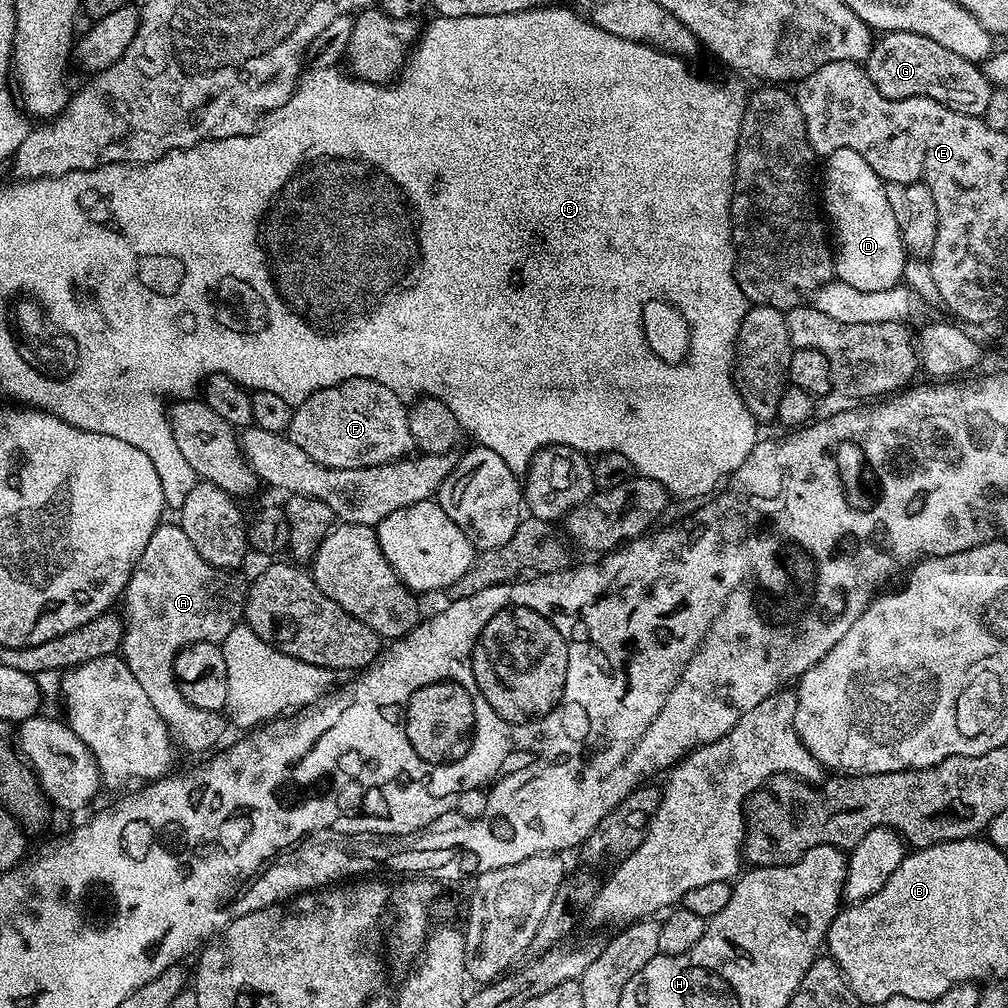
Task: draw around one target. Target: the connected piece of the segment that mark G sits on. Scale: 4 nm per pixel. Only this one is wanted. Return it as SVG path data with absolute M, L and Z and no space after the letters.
M883 33L872 45L866 71L878 94L886 98L934 98L934 102L953 108L955 112L965 112L968 116L983 117L994 91L977 63L954 54L954 50L946 50L946 46L938 46L938 42L922 34Z

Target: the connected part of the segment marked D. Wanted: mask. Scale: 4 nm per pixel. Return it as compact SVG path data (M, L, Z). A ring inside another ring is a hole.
M834 150L823 164L822 208L834 233L835 279L846 282L846 286L854 286L854 290L890 290L897 287L904 279L906 251L885 181L873 170L870 162L858 154L858 150Z

